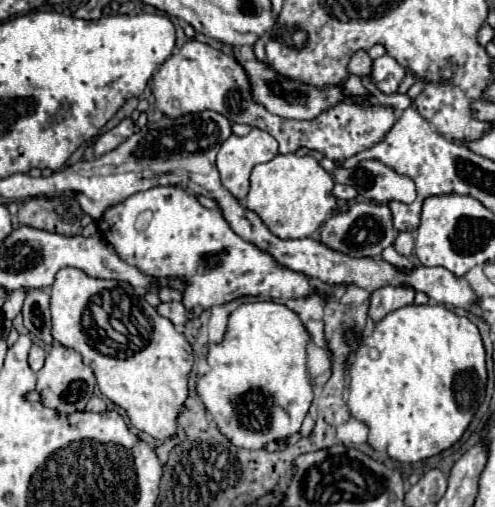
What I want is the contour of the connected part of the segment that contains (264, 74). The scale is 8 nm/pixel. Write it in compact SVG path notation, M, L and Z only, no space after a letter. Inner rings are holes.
M235 51L235 59L237 63L245 69L245 73L249 75L249 85L253 87L253 99L257 99L257 103L261 103L269 113L279 115L279 117L287 117L287 119L315 119L321 111L335 107L337 103L369 103L369 99L373 97L371 93L367 95L345 95L345 85L329 85L329 87L313 87L295 79L285 79L285 75L277 75L277 71L273 71L273 67L269 67L269 63L263 61L247 61L241 59L241 53Z

